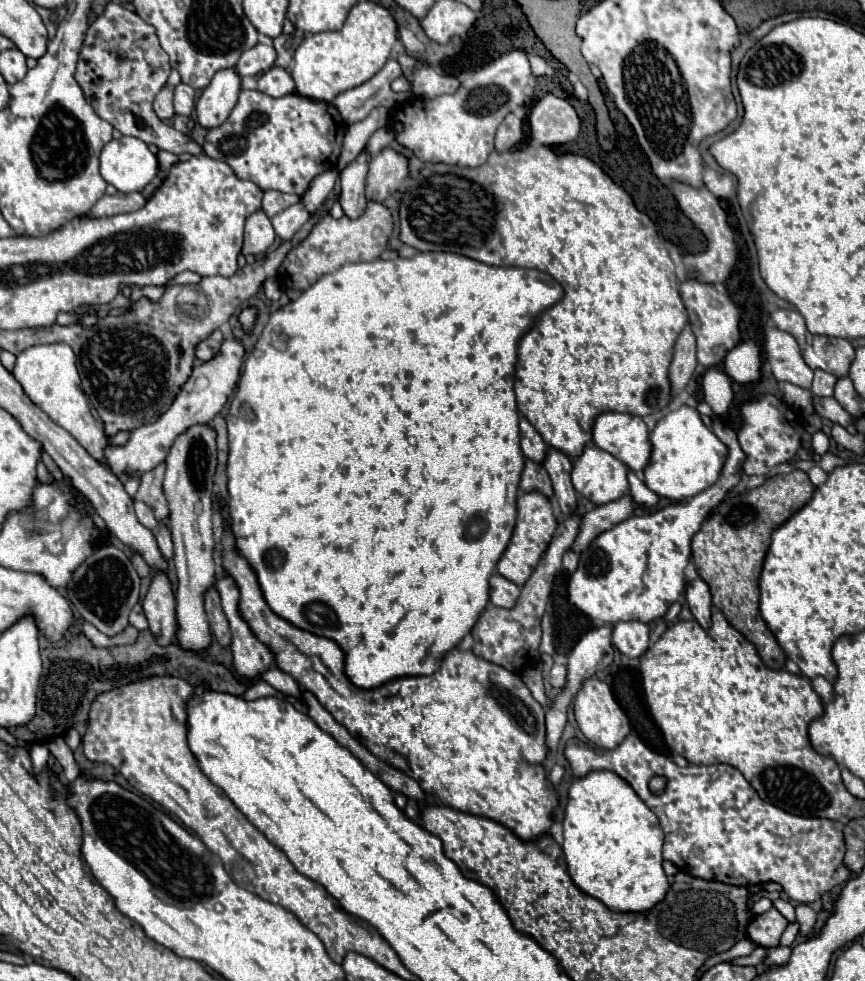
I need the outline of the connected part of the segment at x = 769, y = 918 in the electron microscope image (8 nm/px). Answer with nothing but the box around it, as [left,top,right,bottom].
[747,908,787,948]

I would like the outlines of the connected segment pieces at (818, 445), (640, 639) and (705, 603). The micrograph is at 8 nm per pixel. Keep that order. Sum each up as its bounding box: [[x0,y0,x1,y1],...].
[[813,432,829,456],[613,622,649,658],[685,578,711,630]]

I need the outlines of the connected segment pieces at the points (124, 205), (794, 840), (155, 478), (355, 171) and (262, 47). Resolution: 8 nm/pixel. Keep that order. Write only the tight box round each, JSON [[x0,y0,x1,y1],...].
[[87,194,147,218],[565,734,849,904],[135,464,169,518],[339,150,369,218],[237,44,275,76]]

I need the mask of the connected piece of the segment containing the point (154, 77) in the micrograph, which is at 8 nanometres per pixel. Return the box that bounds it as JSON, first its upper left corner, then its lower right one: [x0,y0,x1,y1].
[75,2,203,154]

